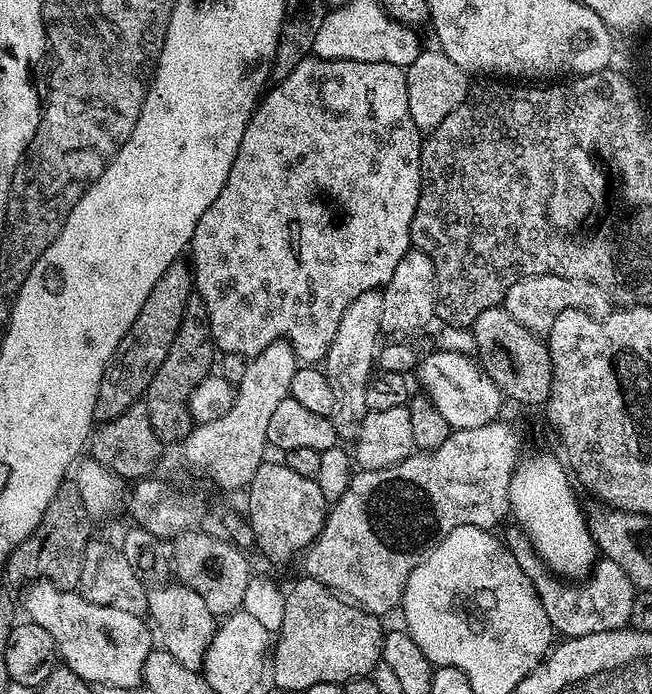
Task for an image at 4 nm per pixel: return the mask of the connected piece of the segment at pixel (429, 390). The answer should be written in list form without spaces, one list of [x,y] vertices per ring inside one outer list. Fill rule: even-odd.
[[[435,350],[418,364],[418,377],[423,395],[428,396],[438,406],[442,418],[450,422],[453,430],[486,426],[497,419],[500,412],[502,393],[499,386],[488,377],[472,356],[463,356],[443,350]]]

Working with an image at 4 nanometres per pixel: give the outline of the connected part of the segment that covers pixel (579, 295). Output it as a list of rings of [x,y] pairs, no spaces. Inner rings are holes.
[[[538,274],[537,276],[527,276],[514,286],[508,288],[508,293],[504,296],[502,307],[506,309],[522,326],[526,326],[531,332],[546,334],[554,326],[554,318],[562,314],[562,310],[567,308],[577,308],[591,316],[606,316],[613,311],[614,301],[598,286],[589,280],[575,280],[574,278],[556,277],[554,274]]]

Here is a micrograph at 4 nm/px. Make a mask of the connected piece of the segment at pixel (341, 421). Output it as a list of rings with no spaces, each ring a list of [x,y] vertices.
[[[373,290],[358,294],[358,298],[350,302],[346,314],[342,314],[342,322],[338,322],[338,334],[334,334],[332,348],[322,361],[322,371],[328,376],[330,390],[334,390],[336,408],[331,417],[341,433],[351,433],[359,428],[370,411],[366,390],[378,364],[378,349],[382,344],[381,322],[381,293]]]

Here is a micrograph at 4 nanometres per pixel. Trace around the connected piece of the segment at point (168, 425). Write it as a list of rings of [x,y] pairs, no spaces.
[[[198,295],[186,302],[186,314],[182,314],[182,326],[178,326],[178,334],[174,334],[174,342],[170,342],[170,351],[166,353],[166,362],[158,366],[158,374],[150,382],[146,393],[146,403],[150,414],[150,426],[154,426],[154,434],[165,445],[182,442],[194,427],[194,421],[188,403],[198,386],[213,371],[217,359],[216,341],[212,339],[210,314],[206,314],[206,302]]]

